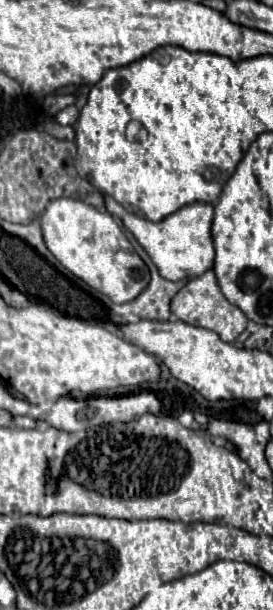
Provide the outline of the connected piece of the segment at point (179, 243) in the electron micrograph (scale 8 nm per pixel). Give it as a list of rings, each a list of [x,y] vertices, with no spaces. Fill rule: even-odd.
[[[106,198],[106,210],[122,220],[122,224],[134,234],[134,238],[140,242],[140,246],[148,252],[152,262],[156,264],[158,272],[166,280],[184,280],[184,278],[194,278],[204,274],[206,270],[212,268],[212,258],[214,258],[214,246],[212,246],[212,204],[206,202],[194,202],[186,204],[174,214],[166,216],[160,222],[150,222],[146,218],[140,218],[132,212],[128,212],[124,206],[120,206],[114,198]]]

